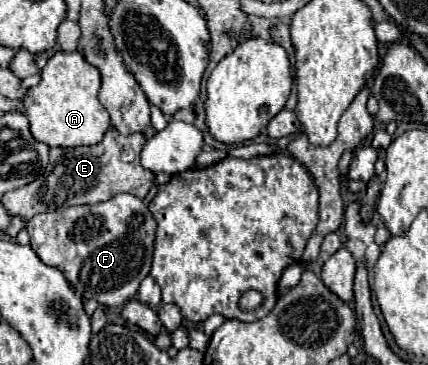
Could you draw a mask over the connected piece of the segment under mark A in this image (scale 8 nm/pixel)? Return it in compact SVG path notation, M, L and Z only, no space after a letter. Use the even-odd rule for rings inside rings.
M58 51L48 59L40 77L42 77L40 83L36 87L30 87L28 97L24 99L26 117L30 121L30 131L32 131L34 139L40 143L46 143L48 147L82 147L82 145L100 143L100 139L104 137L104 133L110 127L108 111L98 101L100 71L94 65L90 65L80 51L74 51L74 53Z

